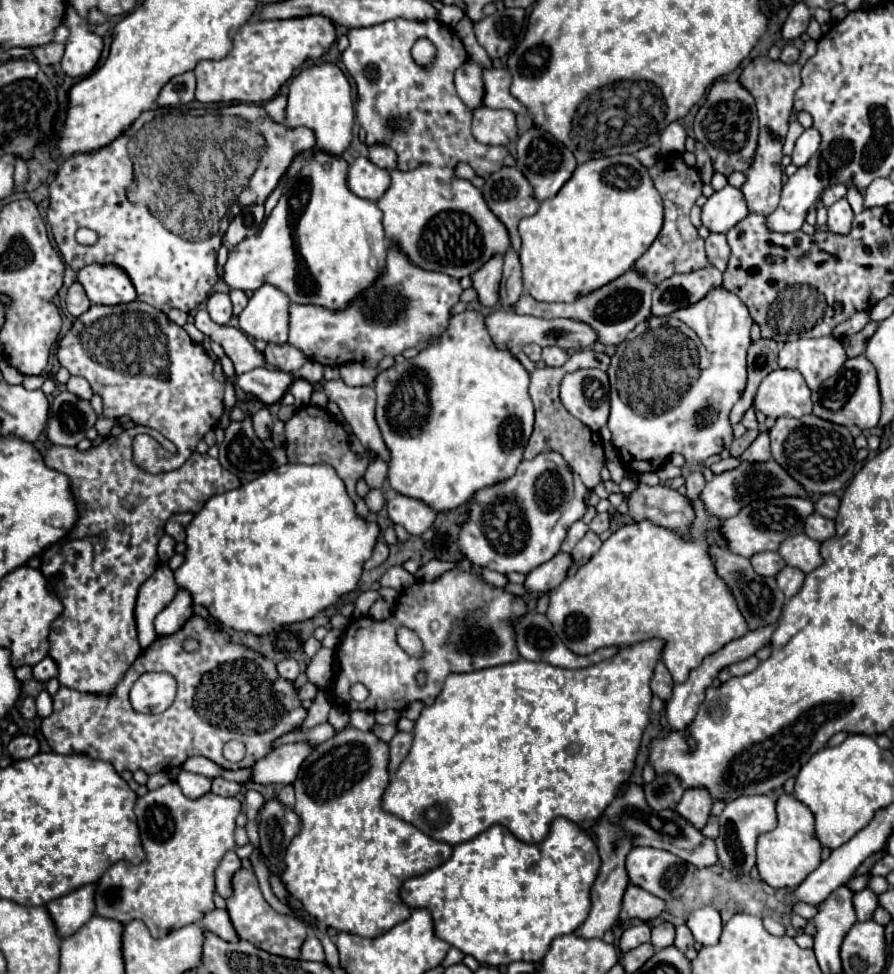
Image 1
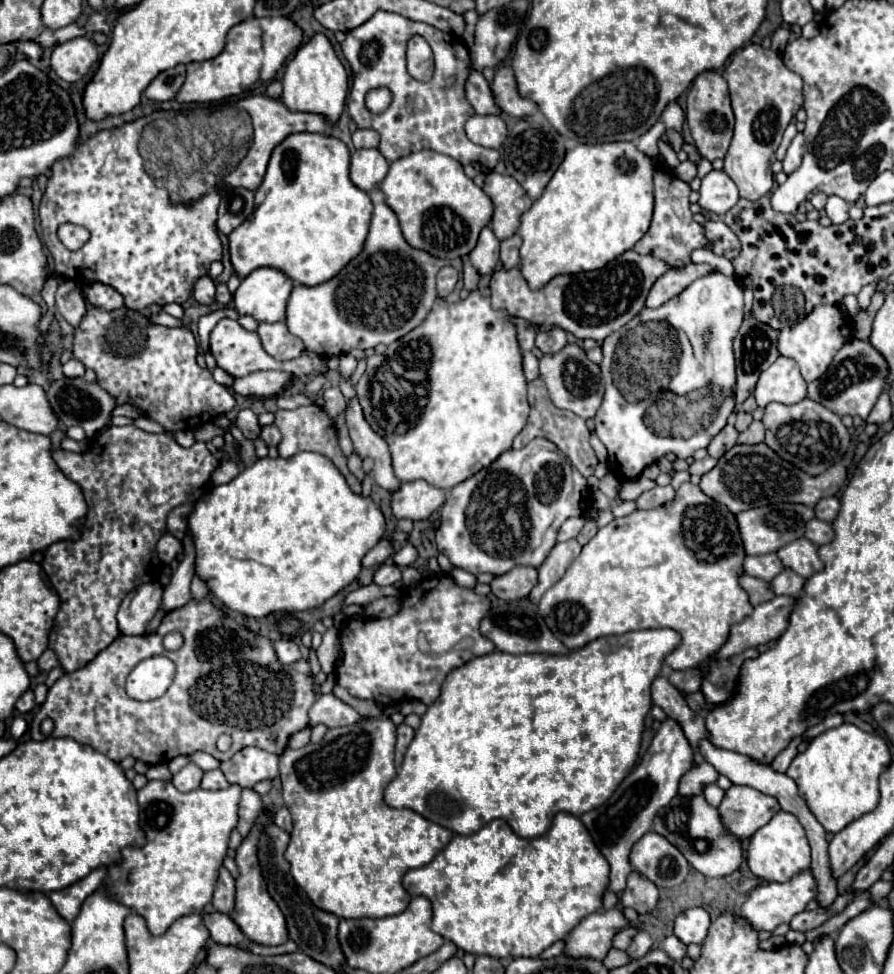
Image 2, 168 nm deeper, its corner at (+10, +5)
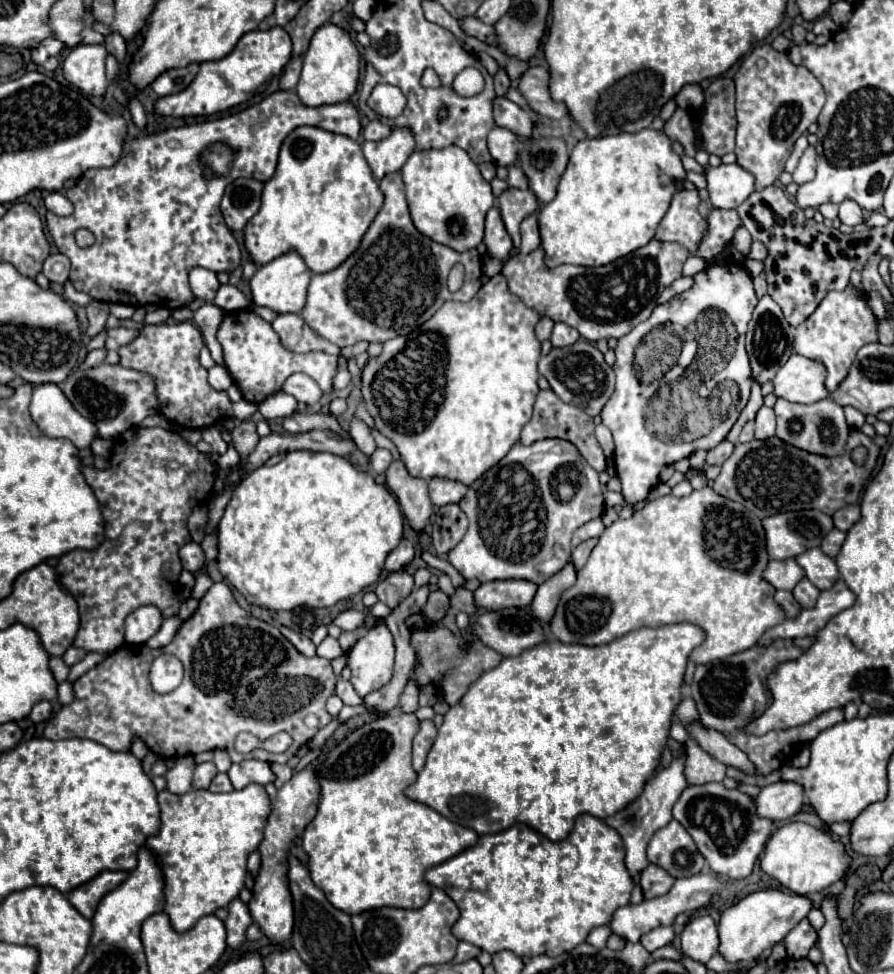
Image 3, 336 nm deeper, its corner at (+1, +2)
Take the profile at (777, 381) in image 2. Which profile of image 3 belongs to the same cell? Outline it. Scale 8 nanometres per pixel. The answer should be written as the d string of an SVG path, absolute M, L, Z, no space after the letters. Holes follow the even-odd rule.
M793 354L787 364L777 372L773 380L773 392L775 396L785 398L789 402L813 404L829 396L825 388L825 376L827 370L821 362Z

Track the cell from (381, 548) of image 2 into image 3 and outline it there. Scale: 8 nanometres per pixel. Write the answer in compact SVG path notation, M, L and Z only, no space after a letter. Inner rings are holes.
M403 538L403 540L399 542L399 546L387 556L387 560L385 560L385 570L389 570L389 572L401 570L401 568L405 568L409 562L413 562L413 556L415 556L413 544Z

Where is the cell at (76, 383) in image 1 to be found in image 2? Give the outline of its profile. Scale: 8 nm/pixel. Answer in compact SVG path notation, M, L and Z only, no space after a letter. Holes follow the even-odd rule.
M70 359L70 361L62 367L62 371L64 371L64 377L70 377L70 379L84 375L84 367L82 367L82 363L78 363L76 359Z

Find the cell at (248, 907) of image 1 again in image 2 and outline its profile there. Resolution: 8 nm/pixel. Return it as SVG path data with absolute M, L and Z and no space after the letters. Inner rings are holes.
M262 817L256 821L256 827L250 831L250 835L242 841L242 845L236 849L236 865L238 865L238 877L236 877L236 905L232 911L232 921L240 927L240 931L256 945L280 945L288 941L288 931L286 931L286 919L280 911L280 907L270 899L266 891L266 883L262 883L260 867L258 867L258 857L256 857L256 843L258 843L258 827L262 823L272 821L270 817Z

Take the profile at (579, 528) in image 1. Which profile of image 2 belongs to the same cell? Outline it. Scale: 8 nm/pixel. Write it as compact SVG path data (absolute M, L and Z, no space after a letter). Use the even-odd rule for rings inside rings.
M572 517L572 519L566 519L558 531L558 541L568 541L572 537L578 535L578 531L582 529L584 525L584 519L582 517Z

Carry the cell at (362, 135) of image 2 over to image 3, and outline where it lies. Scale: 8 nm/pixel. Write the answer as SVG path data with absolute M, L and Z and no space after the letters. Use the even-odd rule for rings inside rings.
M371 120L365 128L363 128L363 136L365 140L383 140L391 134L391 128L387 124L383 124L381 120Z

